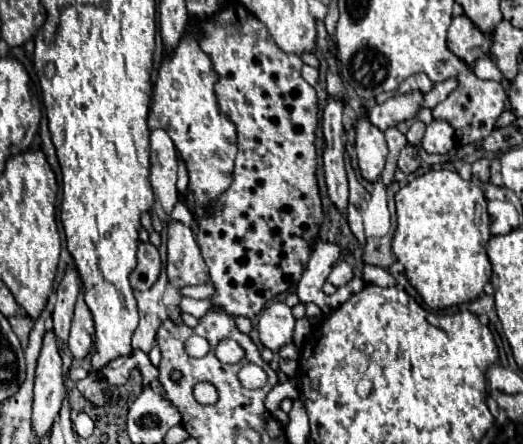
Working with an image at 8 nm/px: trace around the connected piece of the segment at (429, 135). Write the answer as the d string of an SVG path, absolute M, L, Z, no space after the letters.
M433 120L421 140L421 148L431 154L447 154L455 148L455 128L447 120Z

